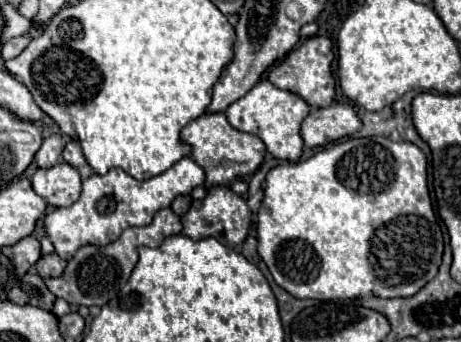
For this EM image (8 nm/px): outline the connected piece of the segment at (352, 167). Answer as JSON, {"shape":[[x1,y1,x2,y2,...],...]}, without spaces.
{"shape":[[357,137,343,143,335,143,307,161,277,165,267,173,265,179,265,197,261,201,261,209,257,215,257,233,259,233,259,255,267,263,275,283,283,287,287,293,291,293,297,299,317,299,317,301,329,301,329,299,355,299,365,295,375,295,381,299,395,299,395,297,413,297,423,289,435,275,441,265,443,257,443,233,437,223,437,217,433,213,429,189,427,189,427,157,425,153,407,141,391,141,387,137]]}

